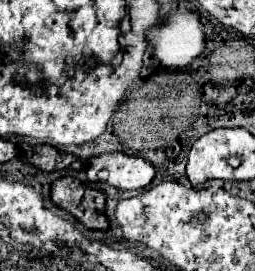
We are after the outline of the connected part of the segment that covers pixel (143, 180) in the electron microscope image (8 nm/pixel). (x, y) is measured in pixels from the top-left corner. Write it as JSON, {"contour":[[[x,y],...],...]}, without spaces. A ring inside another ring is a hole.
{"contour":[[[109,152],[89,158],[89,166],[85,172],[87,180],[97,182],[97,172],[101,170],[107,172],[105,182],[119,190],[145,188],[155,176],[155,168],[149,162],[137,156],[129,156],[125,152]]]}

